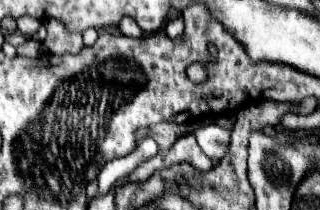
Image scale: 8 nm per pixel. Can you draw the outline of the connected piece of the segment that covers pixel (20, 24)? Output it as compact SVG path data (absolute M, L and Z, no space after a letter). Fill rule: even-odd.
M22 16L16 20L17 29L26 36L31 36L37 33L40 27L40 20L31 16Z

